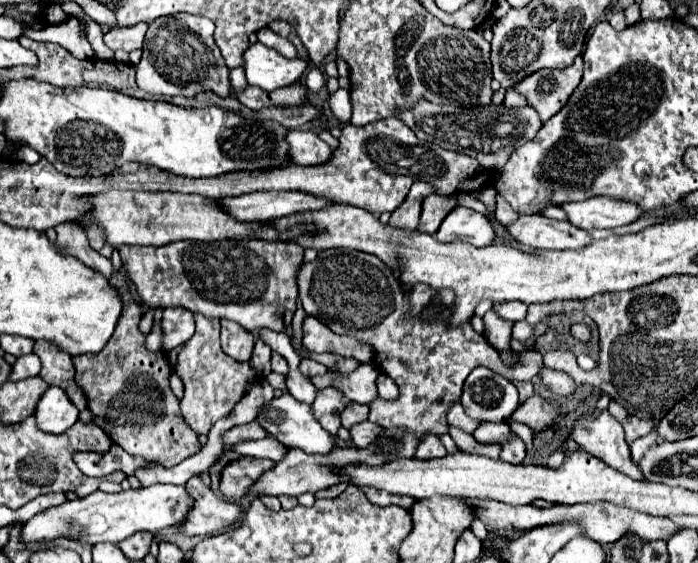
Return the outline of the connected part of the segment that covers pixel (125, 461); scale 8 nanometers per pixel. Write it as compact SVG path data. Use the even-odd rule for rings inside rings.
M112 445L110 451L106 451L106 453L88 453L88 451L74 453L74 463L88 477L106 477L114 471L122 471L124 475L134 475L138 471L138 461L140 461L140 469L150 465L142 457L138 459L134 455L128 455L118 445Z

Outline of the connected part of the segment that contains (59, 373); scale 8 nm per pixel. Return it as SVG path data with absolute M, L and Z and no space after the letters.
M44 339L36 340L34 353L40 357L40 363L42 363L40 377L48 385L58 385L60 389L64 389L68 399L78 409L86 409L86 399L84 399L82 391L78 391L78 387L74 383L72 357L66 351L62 351L56 343Z

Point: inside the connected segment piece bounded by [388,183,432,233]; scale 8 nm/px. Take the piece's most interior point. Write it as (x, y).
(406, 217)

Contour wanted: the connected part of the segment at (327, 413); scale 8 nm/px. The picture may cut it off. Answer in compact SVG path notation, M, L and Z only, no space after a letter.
M334 387L320 389L314 403L310 405L314 419L330 433L336 435L340 427L340 411L344 409L346 401L340 397L340 391L334 391Z

